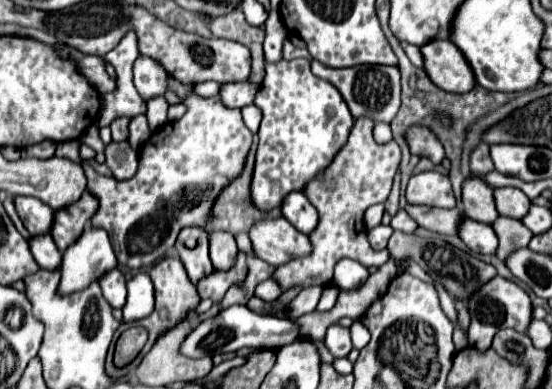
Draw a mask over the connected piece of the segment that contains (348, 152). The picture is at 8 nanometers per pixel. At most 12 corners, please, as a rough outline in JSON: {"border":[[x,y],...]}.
{"border":[[359,117],[329,167],[305,183],[319,213],[311,253],[279,265],[283,289],[325,285],[349,257],[381,267],[363,213],[399,169]]}

